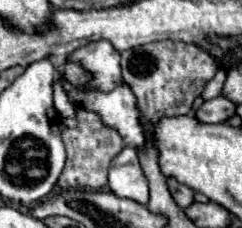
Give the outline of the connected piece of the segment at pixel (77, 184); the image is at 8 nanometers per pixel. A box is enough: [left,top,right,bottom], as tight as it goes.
[58,110,124,188]

